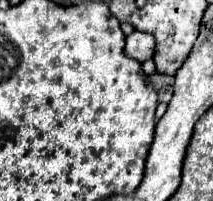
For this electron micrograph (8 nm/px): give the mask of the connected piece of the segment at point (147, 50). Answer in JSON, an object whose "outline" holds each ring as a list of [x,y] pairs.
{"outline":[[[134,30],[130,36],[126,36],[126,48],[124,52],[138,60],[138,62],[144,62],[148,58],[154,56],[154,36],[152,34],[146,34],[146,32],[138,32]]]}

